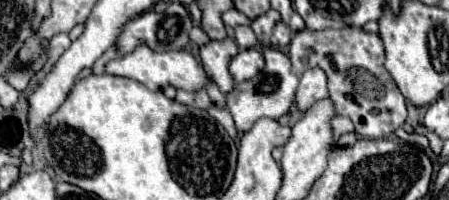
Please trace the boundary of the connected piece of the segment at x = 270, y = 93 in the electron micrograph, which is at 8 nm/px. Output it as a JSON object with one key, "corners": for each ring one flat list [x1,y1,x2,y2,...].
{"corners":[[268,49,264,51,264,71,244,83,238,83,226,97,228,97,228,109,234,117,236,129,238,131,248,131,254,121,262,119,262,117,270,117,270,119,280,119,284,113,288,113,290,105,294,103,294,95,296,95,296,87,300,77,292,71,292,63,288,59,286,53,278,51,278,49]]}

